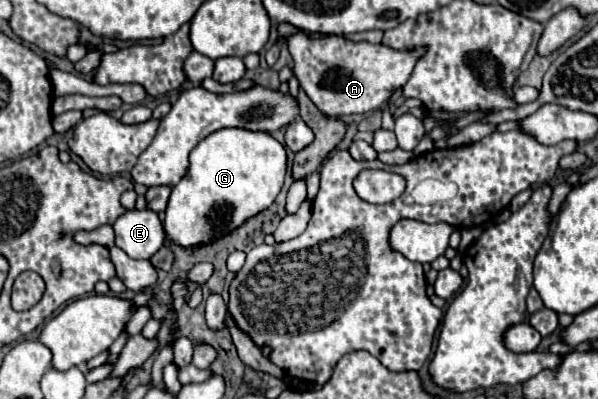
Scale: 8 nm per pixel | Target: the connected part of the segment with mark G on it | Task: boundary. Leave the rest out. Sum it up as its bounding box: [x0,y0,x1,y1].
[163,129,287,251]

